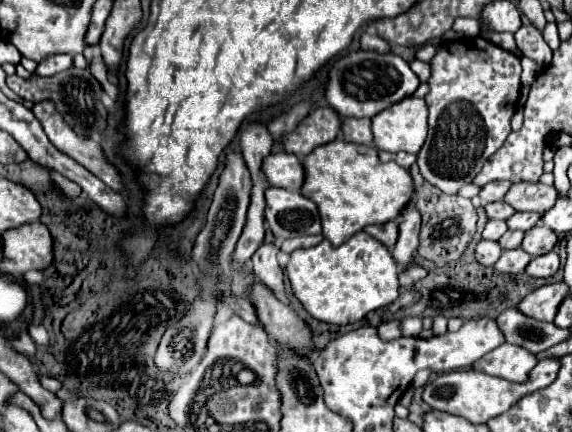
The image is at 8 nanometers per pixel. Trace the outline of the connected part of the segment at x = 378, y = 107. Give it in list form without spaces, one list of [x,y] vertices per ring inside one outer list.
[[[355,51],[339,61],[335,61],[329,83],[327,83],[327,103],[341,117],[375,117],[383,109],[395,105],[397,101],[411,97],[419,87],[417,75],[411,71],[409,63],[395,53],[379,55],[373,51]]]

